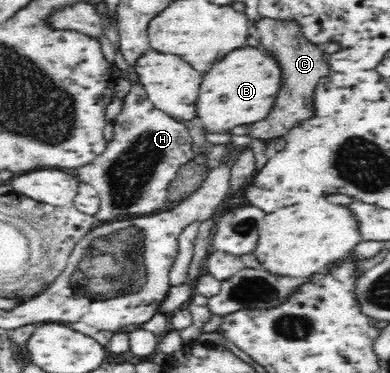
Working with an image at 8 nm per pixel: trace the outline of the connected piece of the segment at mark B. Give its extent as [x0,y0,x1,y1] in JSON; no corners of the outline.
[197,45,283,132]

